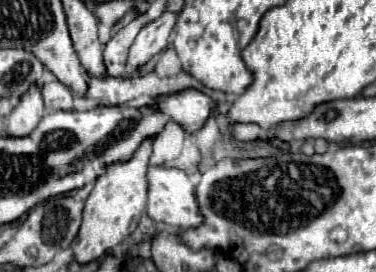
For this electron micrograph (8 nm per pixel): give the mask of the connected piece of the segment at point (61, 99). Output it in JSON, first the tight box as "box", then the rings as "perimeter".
{"box":[42,80,74,110],"perimeter":[[[58,80],[42,86],[42,98],[46,110],[74,110],[74,94]]]}

